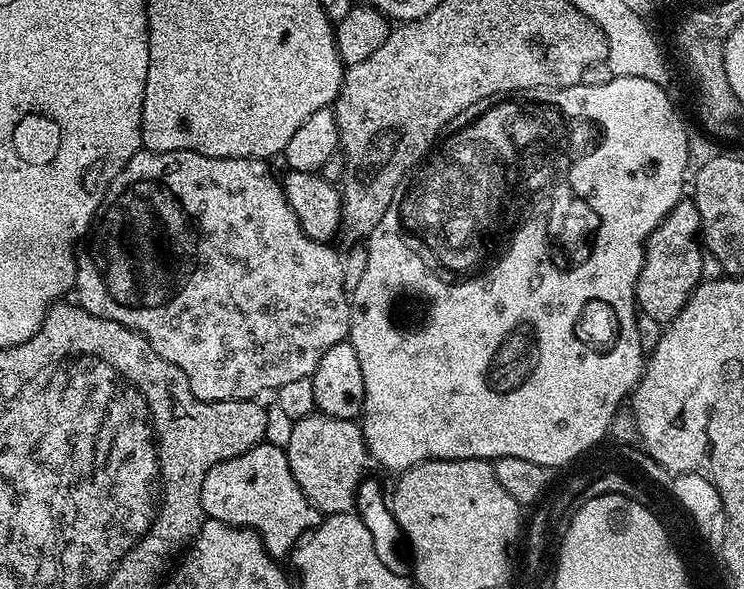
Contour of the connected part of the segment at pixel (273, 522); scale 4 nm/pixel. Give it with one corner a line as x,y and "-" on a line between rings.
271,442
255,444
250,450
215,464
202,482
200,505
207,519
226,522
239,528
250,528
253,532
257,532
264,549
273,558
281,558
280,556
286,555
288,551
289,555
301,543
302,537
318,527
322,519
321,512
308,501
306,494
302,494
298,482
294,482
287,451
281,445
279,448

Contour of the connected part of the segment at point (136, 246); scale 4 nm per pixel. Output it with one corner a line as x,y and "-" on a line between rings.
141,150
126,162
126,166
110,182
100,203
95,221
76,253
75,299
80,307
90,314
118,322
141,332
158,350
160,359
170,362
190,382
190,390
200,400
222,402
223,400
255,400
263,397
263,392
286,385
288,382
311,377
318,366
322,354
330,346
343,344
348,340
350,330
350,296
343,286
343,262
341,253
332,249
331,243
310,238
302,230
294,210
290,210
288,199
284,197
284,185
272,177
268,160
250,158
210,158
190,150
170,150
169,152
150,152

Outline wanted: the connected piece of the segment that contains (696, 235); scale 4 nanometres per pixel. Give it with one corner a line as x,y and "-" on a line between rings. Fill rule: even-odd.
681,198
672,213
648,235
642,270
636,282
637,309
667,326
680,313
682,306
686,306
697,284
701,283
703,256
698,206
695,199

